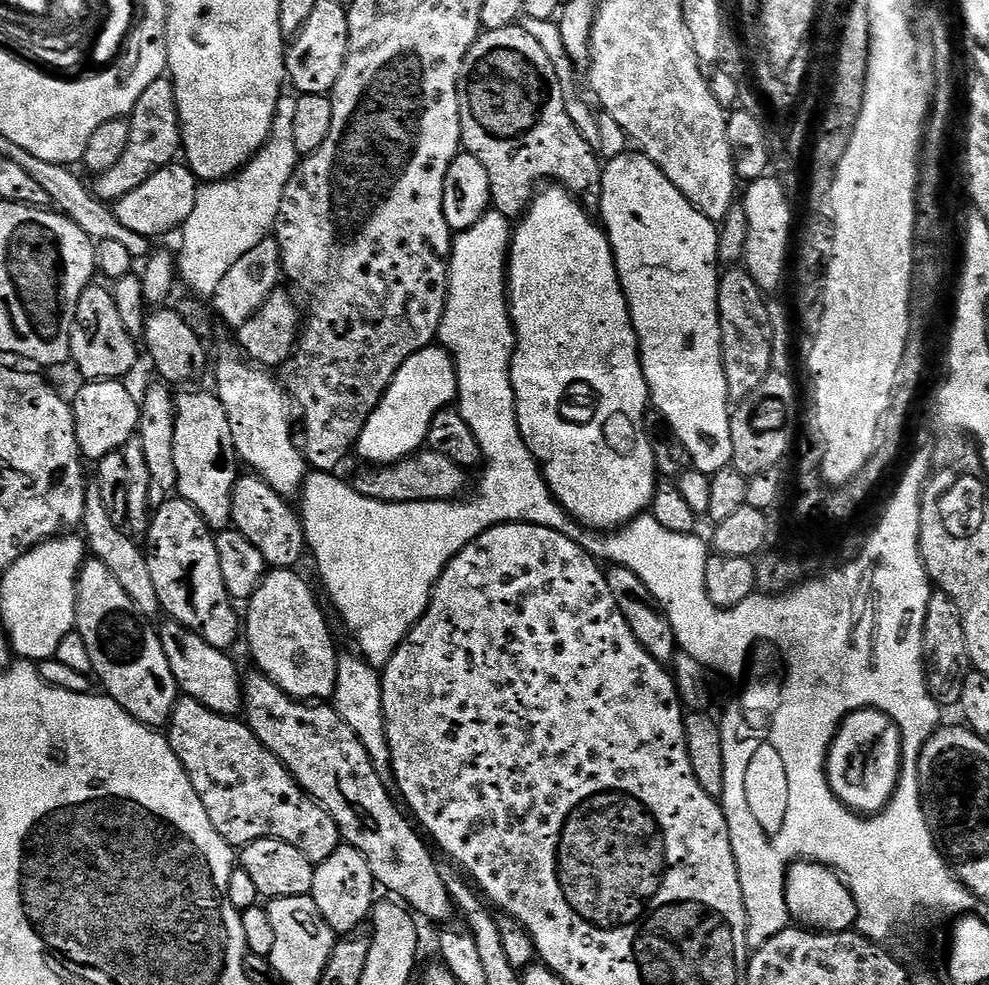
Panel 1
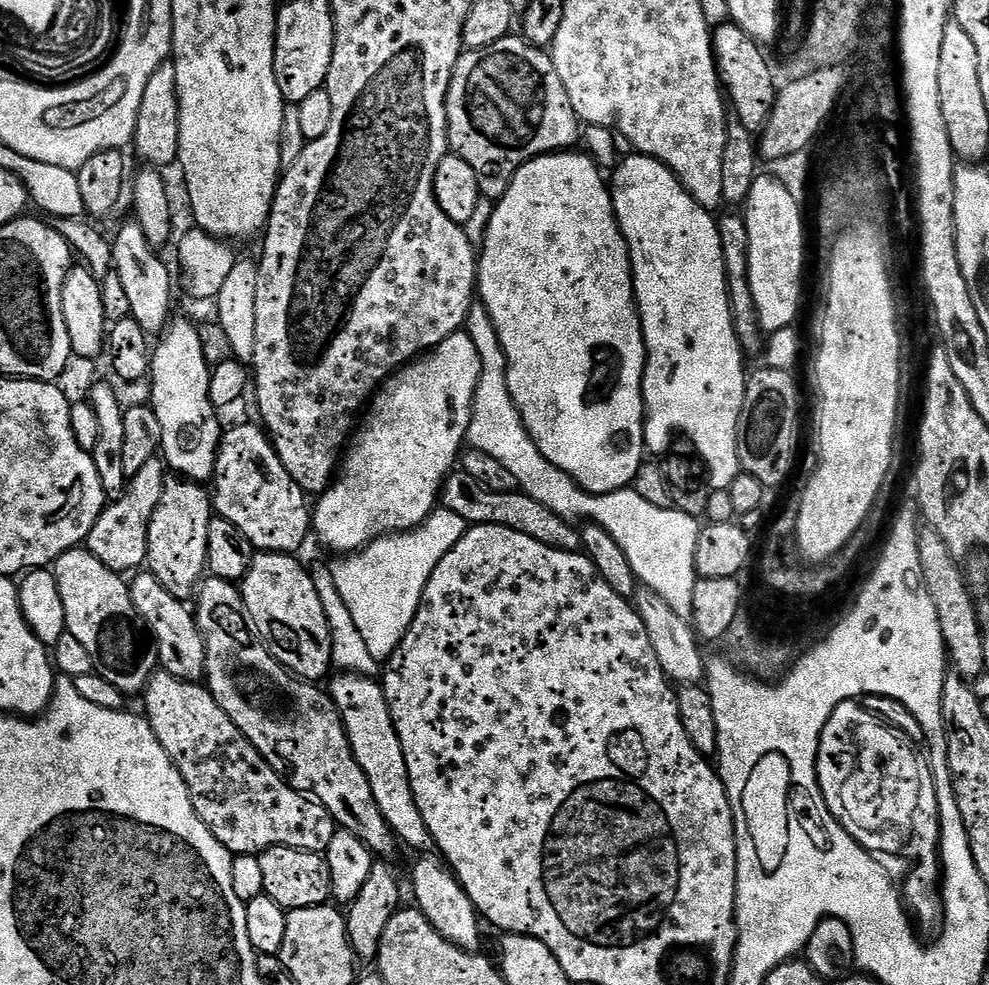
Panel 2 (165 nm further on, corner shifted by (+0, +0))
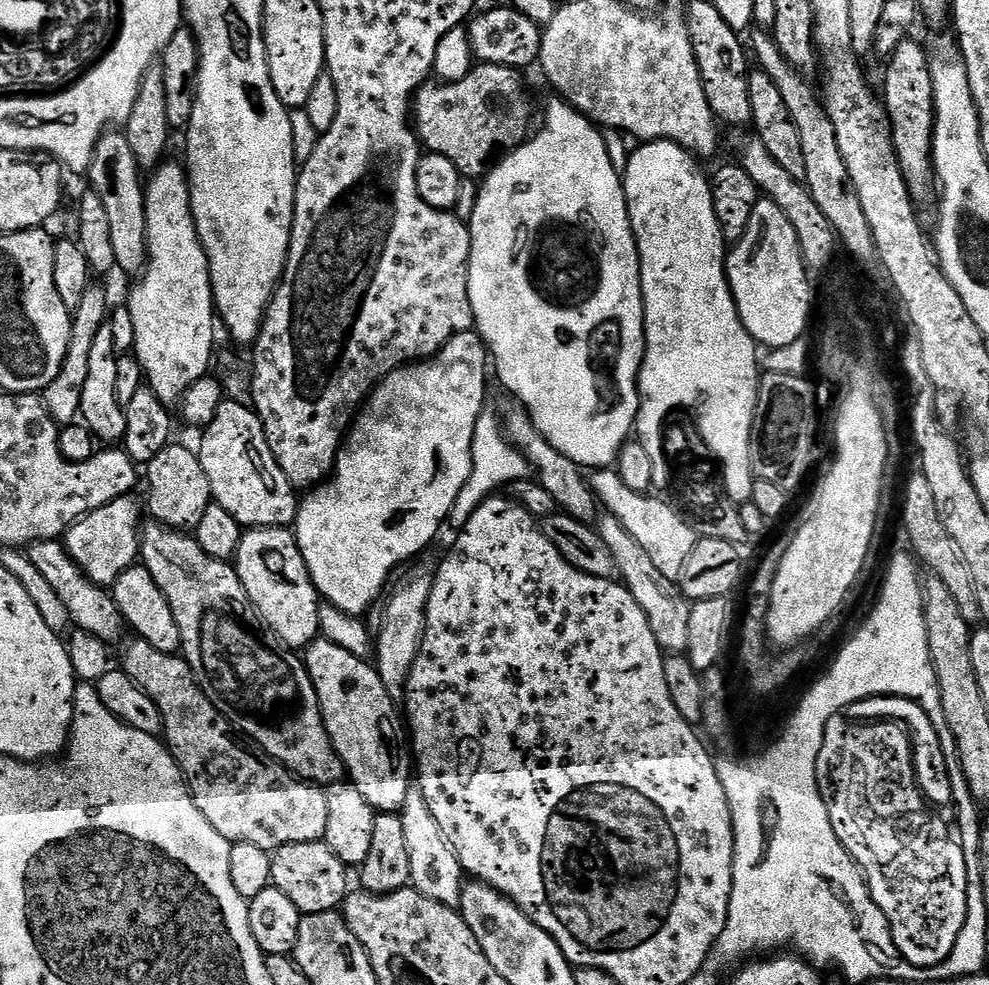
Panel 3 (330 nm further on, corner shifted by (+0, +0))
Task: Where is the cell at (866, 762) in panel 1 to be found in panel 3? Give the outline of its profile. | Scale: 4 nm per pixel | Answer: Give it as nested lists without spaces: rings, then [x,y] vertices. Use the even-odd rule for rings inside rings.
[[[843,715],[830,718],[826,726],[826,734],[822,742],[822,750],[818,754],[816,763],[816,781],[820,787],[820,793],[824,799],[826,810],[830,814],[830,822],[834,826],[834,834],[842,842],[842,846],[852,855],[853,860],[860,865],[866,874],[868,889],[874,898],[874,902],[888,916],[888,925],[892,931],[892,941],[896,943],[906,962],[910,962],[916,968],[933,968],[938,966],[954,950],[958,934],[966,922],[966,910],[968,909],[968,875],[966,874],[966,858],[962,854],[962,846],[955,835],[948,833],[948,824],[940,816],[920,816],[926,809],[926,801],[920,795],[920,789],[916,786],[916,765],[914,763],[914,749],[909,733],[899,723],[895,722],[853,722]]]

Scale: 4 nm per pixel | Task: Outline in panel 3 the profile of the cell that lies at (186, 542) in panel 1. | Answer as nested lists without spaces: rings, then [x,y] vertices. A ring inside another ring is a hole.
[[[177,442],[169,443],[163,448],[146,466],[148,472],[148,504],[146,500],[146,512],[153,521],[164,524],[173,530],[194,530],[198,526],[198,521],[202,519],[202,514],[206,514],[206,506],[214,503],[212,491],[210,490],[210,478],[206,478],[206,470],[202,470],[202,462],[195,451],[183,448]]]

